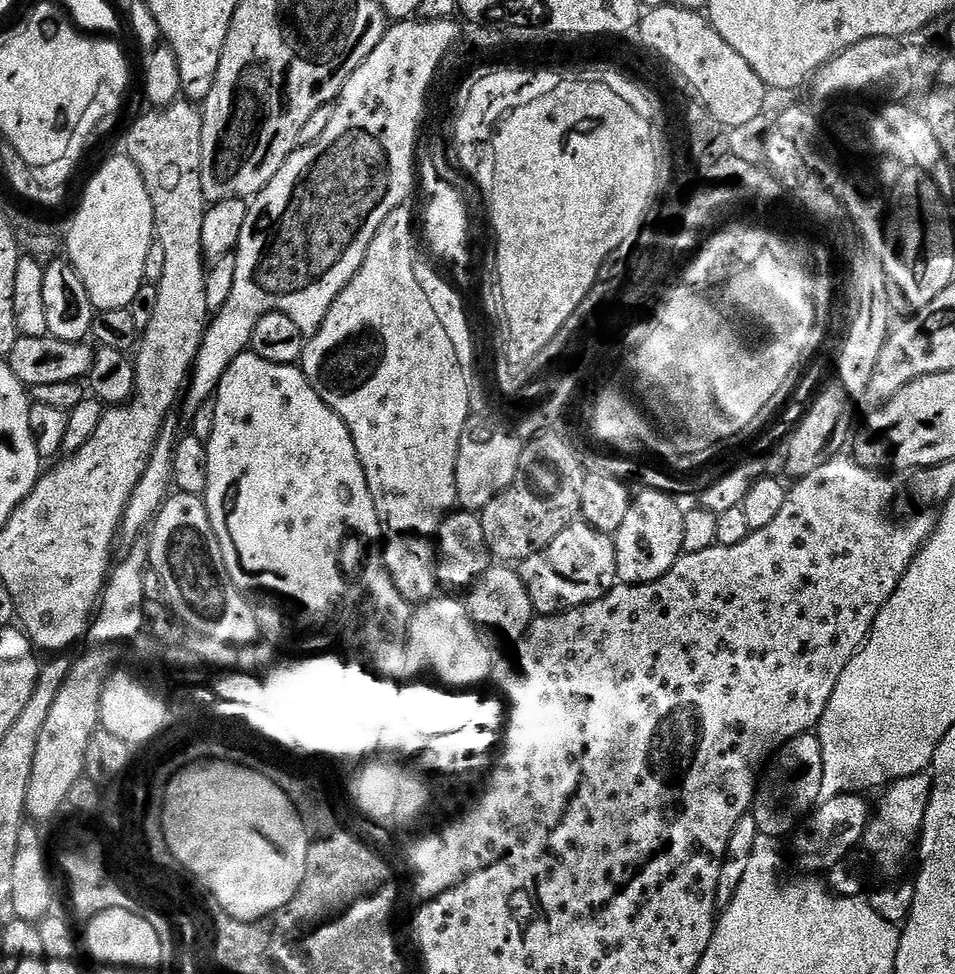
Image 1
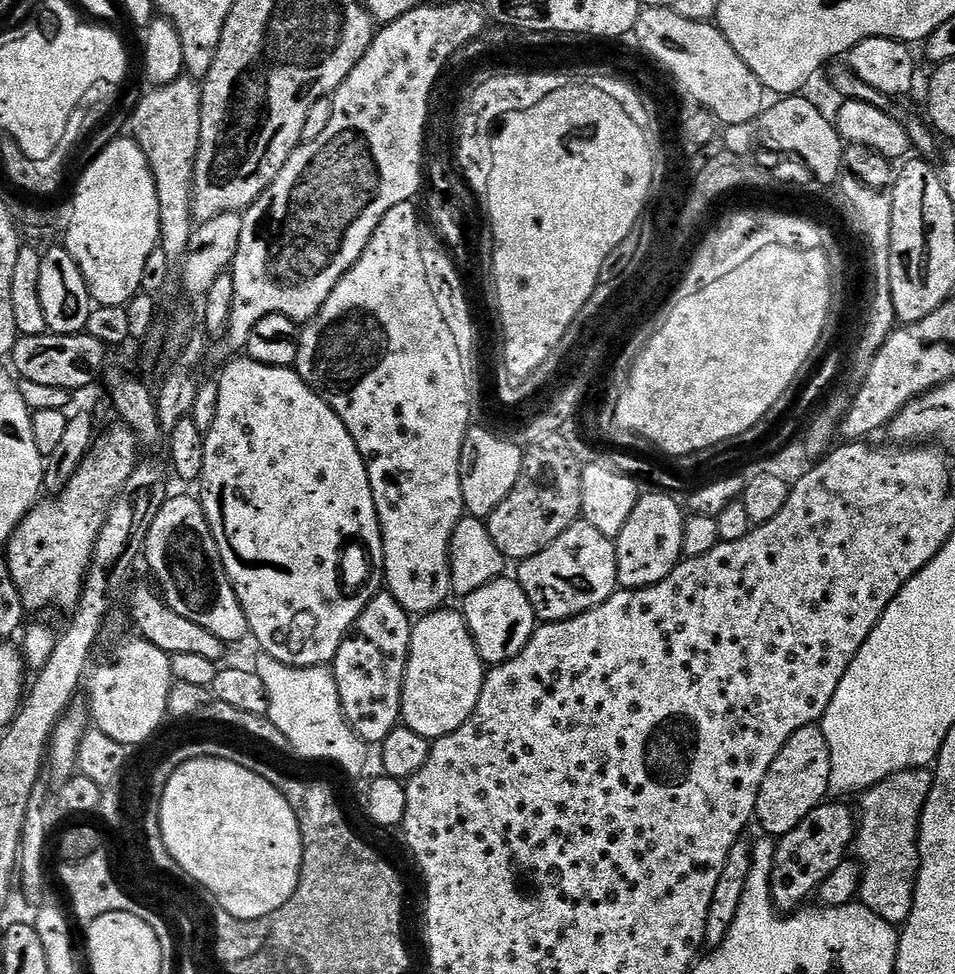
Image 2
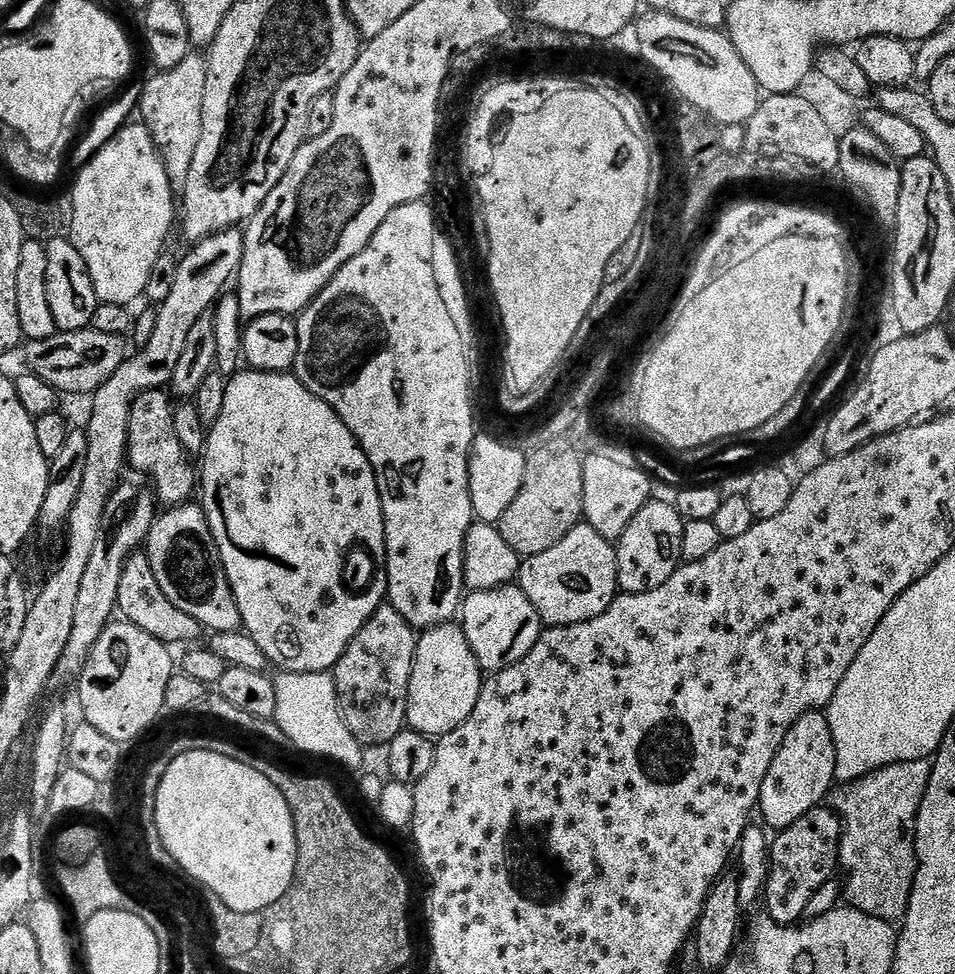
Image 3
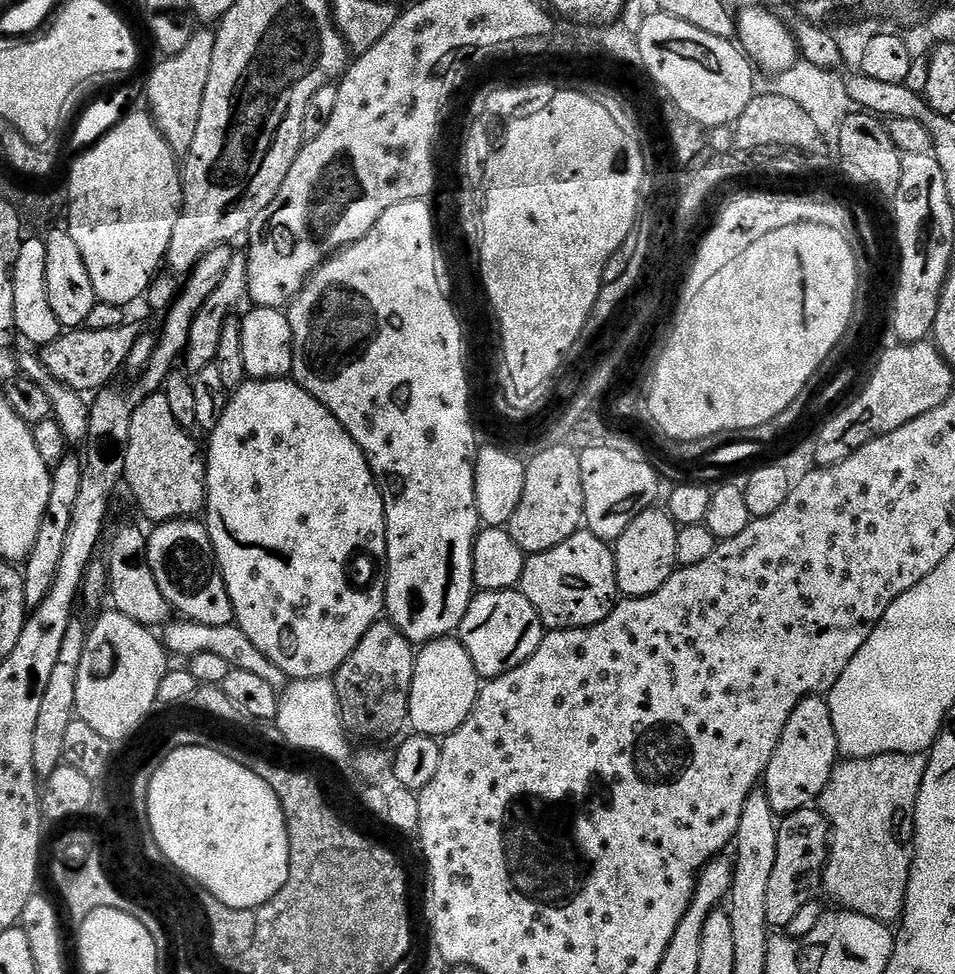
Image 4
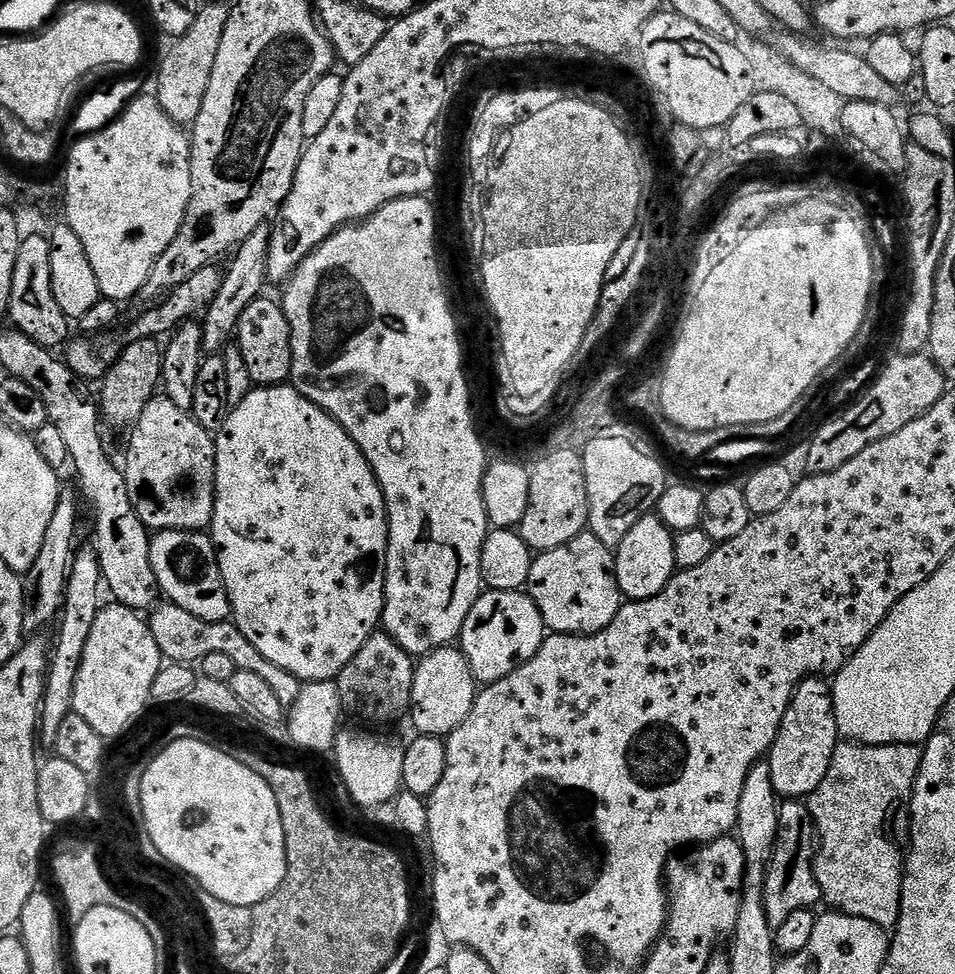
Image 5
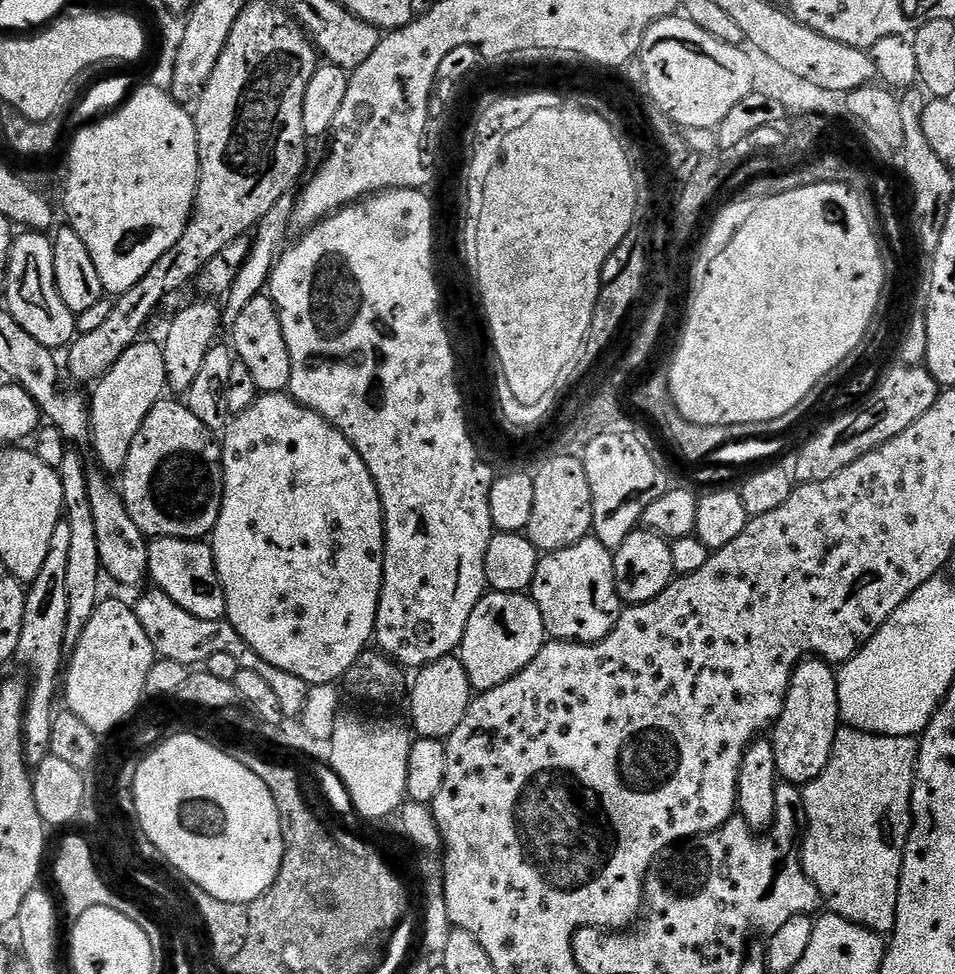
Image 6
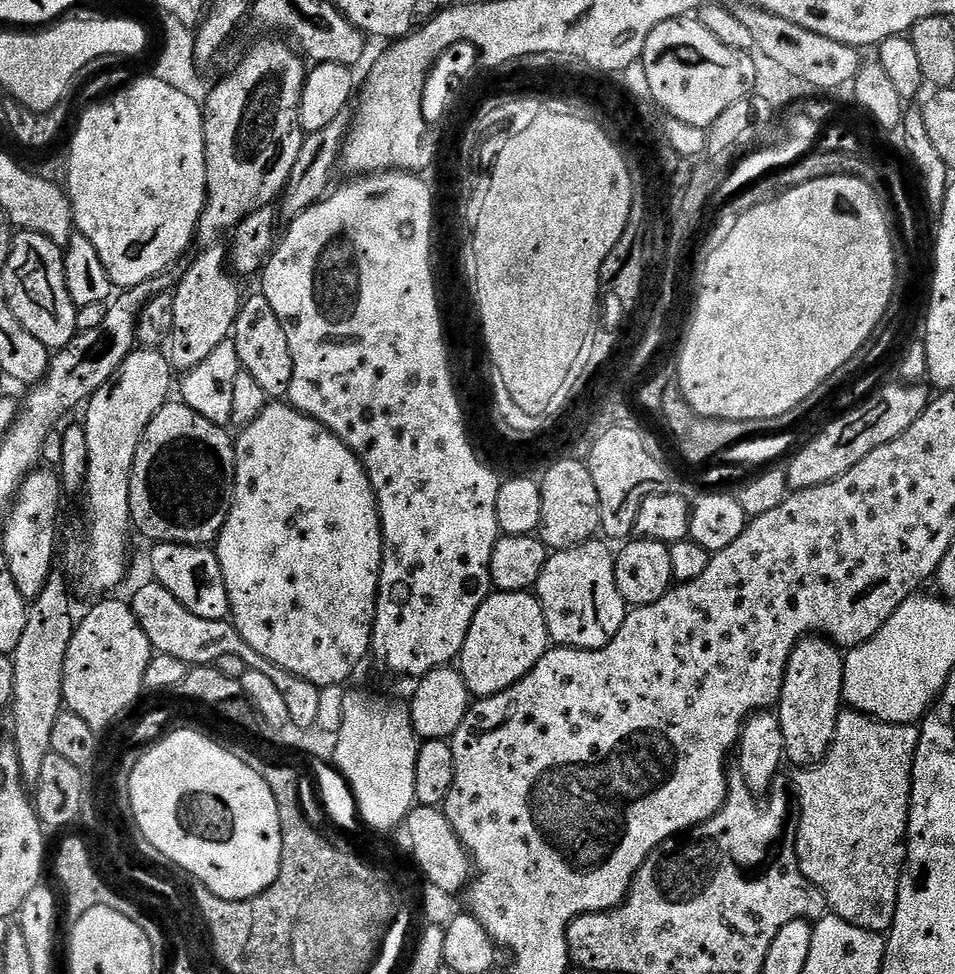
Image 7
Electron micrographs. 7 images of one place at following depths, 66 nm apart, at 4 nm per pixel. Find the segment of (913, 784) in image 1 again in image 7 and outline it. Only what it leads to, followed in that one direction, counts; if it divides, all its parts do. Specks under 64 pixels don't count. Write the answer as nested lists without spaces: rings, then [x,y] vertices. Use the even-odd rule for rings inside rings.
[[[841,711],[838,726],[834,730],[832,744],[823,760],[818,764],[804,766],[794,779],[794,791],[798,801],[798,819],[796,821],[796,853],[800,869],[809,884],[813,884],[826,898],[831,915],[842,918],[862,930],[881,934],[887,933],[894,922],[898,906],[900,875],[904,873],[904,862],[908,858],[908,811],[912,801],[912,767],[920,741],[920,730],[916,724],[891,724],[876,720],[873,716],[863,716],[860,712]]]

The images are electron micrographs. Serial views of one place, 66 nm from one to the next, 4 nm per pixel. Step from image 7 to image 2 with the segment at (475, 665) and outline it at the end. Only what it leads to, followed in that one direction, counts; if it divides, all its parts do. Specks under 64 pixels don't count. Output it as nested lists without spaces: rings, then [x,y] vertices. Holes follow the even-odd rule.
[[[501,578],[490,582],[486,586],[474,590],[474,594],[463,597],[462,604],[464,604],[462,605],[464,620],[468,623],[468,629],[476,643],[478,654],[484,659],[485,665],[495,666],[510,662],[510,658],[519,654],[530,642],[532,635],[536,633],[538,627],[536,615],[522,590],[522,586],[515,578]]]

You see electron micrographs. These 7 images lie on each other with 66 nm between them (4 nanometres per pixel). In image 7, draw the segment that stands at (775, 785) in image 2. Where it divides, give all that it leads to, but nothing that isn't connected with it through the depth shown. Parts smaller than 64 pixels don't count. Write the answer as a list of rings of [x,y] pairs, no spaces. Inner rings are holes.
[[[813,634],[794,646],[784,671],[778,715],[787,763],[811,766],[820,763],[834,738],[844,699],[845,653],[831,640]]]

